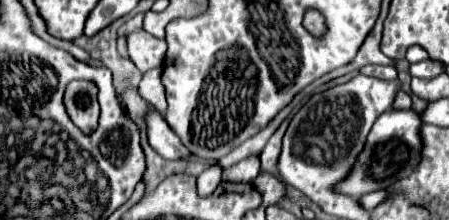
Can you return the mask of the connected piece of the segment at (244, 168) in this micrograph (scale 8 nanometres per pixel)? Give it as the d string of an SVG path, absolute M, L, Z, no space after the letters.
M251 156L241 160L239 164L223 170L223 182L245 182L251 184L259 174L259 158Z

